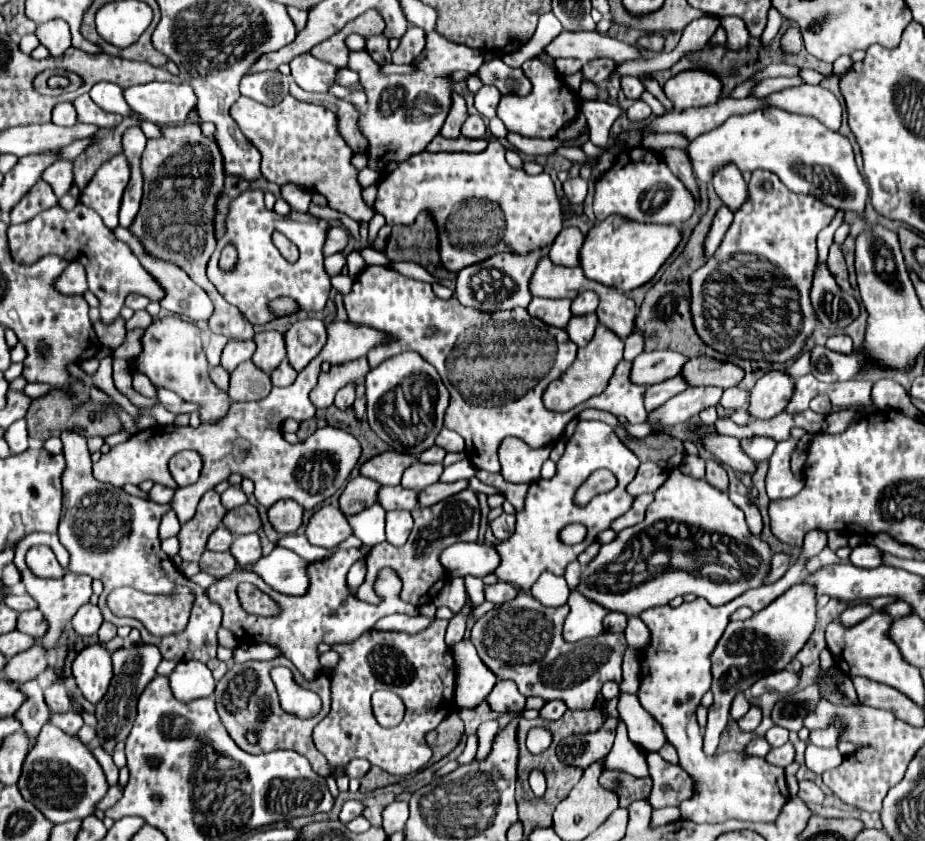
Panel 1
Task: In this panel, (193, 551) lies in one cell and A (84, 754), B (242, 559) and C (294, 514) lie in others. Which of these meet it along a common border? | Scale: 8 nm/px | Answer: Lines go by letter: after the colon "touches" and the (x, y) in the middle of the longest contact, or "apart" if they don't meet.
A: apart
B: apart
C: apart

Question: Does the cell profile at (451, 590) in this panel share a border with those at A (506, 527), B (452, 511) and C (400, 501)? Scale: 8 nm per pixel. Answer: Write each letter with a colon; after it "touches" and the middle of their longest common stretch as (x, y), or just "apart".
A: apart
B: touches (439, 590)
C: apart

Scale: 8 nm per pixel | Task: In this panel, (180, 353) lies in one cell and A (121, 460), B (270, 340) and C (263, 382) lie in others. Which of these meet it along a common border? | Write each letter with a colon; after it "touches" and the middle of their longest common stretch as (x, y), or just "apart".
A: touches (221, 419)
B: apart
C: touches (228, 396)

